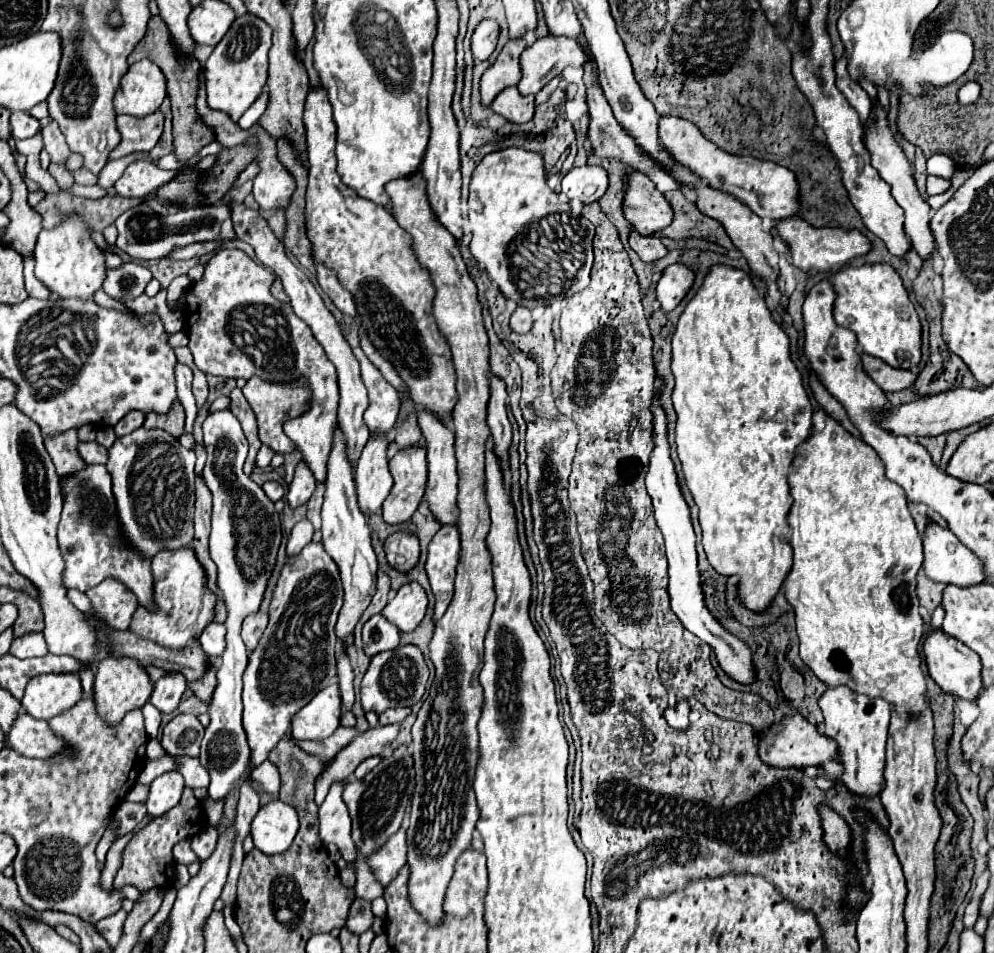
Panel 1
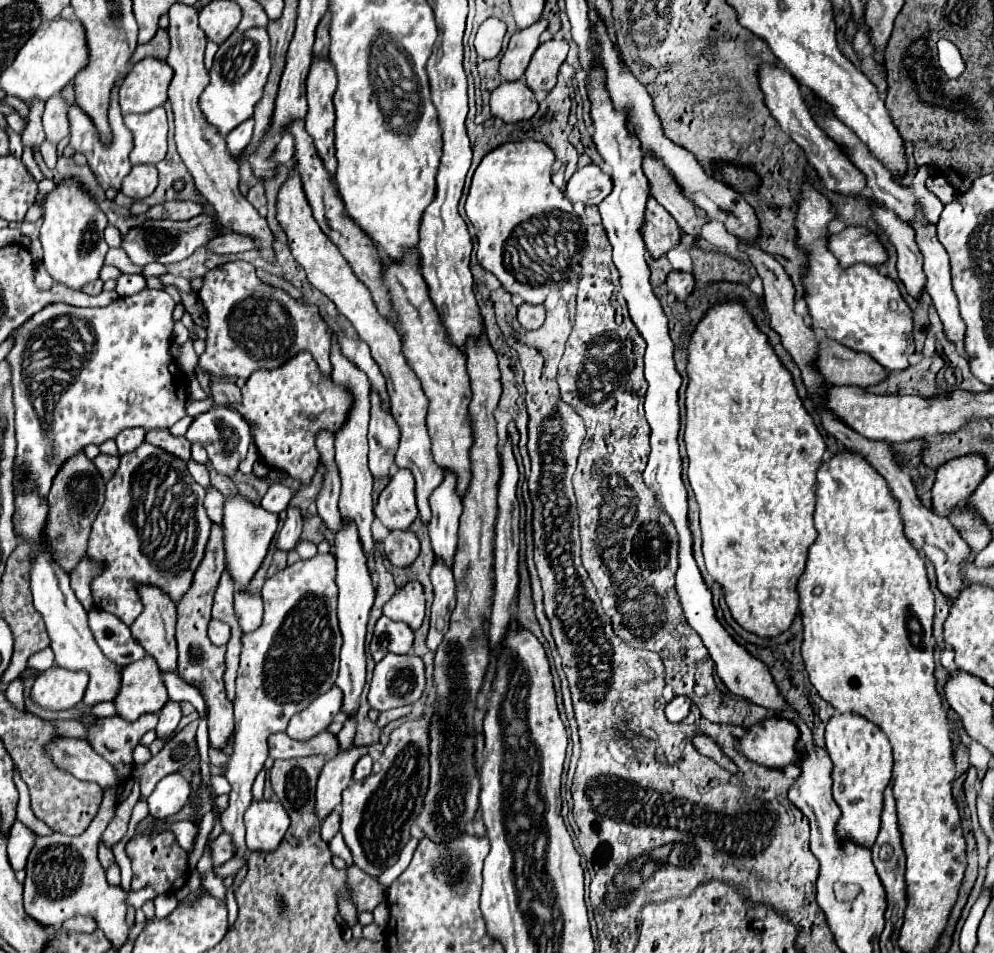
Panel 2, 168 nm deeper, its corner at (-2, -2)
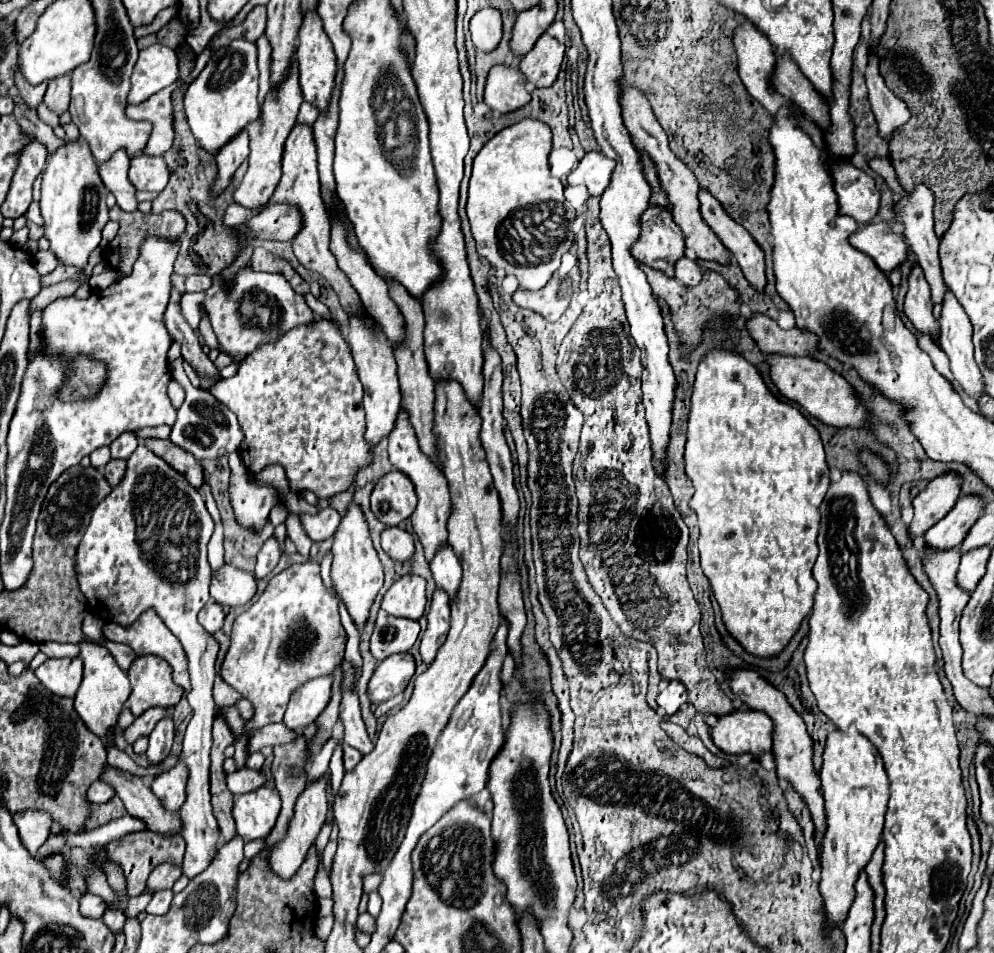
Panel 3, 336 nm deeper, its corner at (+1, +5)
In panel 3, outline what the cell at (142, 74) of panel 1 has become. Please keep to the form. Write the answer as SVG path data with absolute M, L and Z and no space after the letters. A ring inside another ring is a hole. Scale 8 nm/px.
M152 44L140 50L140 58L132 72L132 90L128 94L130 104L140 104L152 94L164 90L178 80L178 54L176 50Z

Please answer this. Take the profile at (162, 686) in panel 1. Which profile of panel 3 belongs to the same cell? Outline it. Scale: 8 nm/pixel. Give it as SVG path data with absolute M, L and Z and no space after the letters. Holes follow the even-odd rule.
M168 716L168 720L160 720L160 724L156 724L150 736L150 746L146 750L150 766L158 766L166 760L172 748L172 738L174 738L174 724L172 724L172 718Z

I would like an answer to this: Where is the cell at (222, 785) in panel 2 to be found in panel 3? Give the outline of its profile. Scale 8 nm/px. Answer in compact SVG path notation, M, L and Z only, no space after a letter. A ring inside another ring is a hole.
M240 768L238 772L234 774L228 774L226 776L226 782L228 782L228 788L230 792L234 792L236 796L242 794L242 792L250 792L258 786L264 786L266 784L266 776L260 772L260 770L250 770L250 768Z

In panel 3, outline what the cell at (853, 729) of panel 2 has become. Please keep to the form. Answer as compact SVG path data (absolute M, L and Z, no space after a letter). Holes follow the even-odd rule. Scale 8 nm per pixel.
M852 728L852 732L832 730L824 748L824 764L820 770L826 832L820 844L820 894L824 896L826 928L836 928L848 916L848 908L854 902L854 884L860 870L870 862L876 850L884 824L884 808L888 802L888 776L884 772L880 754L864 736Z

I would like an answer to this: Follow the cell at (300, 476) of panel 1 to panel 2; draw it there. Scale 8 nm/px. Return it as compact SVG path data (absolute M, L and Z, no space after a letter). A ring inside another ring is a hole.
M291 505L287 507L287 519L279 531L279 541L277 541L277 547L279 549L285 549L285 551L291 551L301 535L301 527L303 527L303 517L301 517L301 509Z

